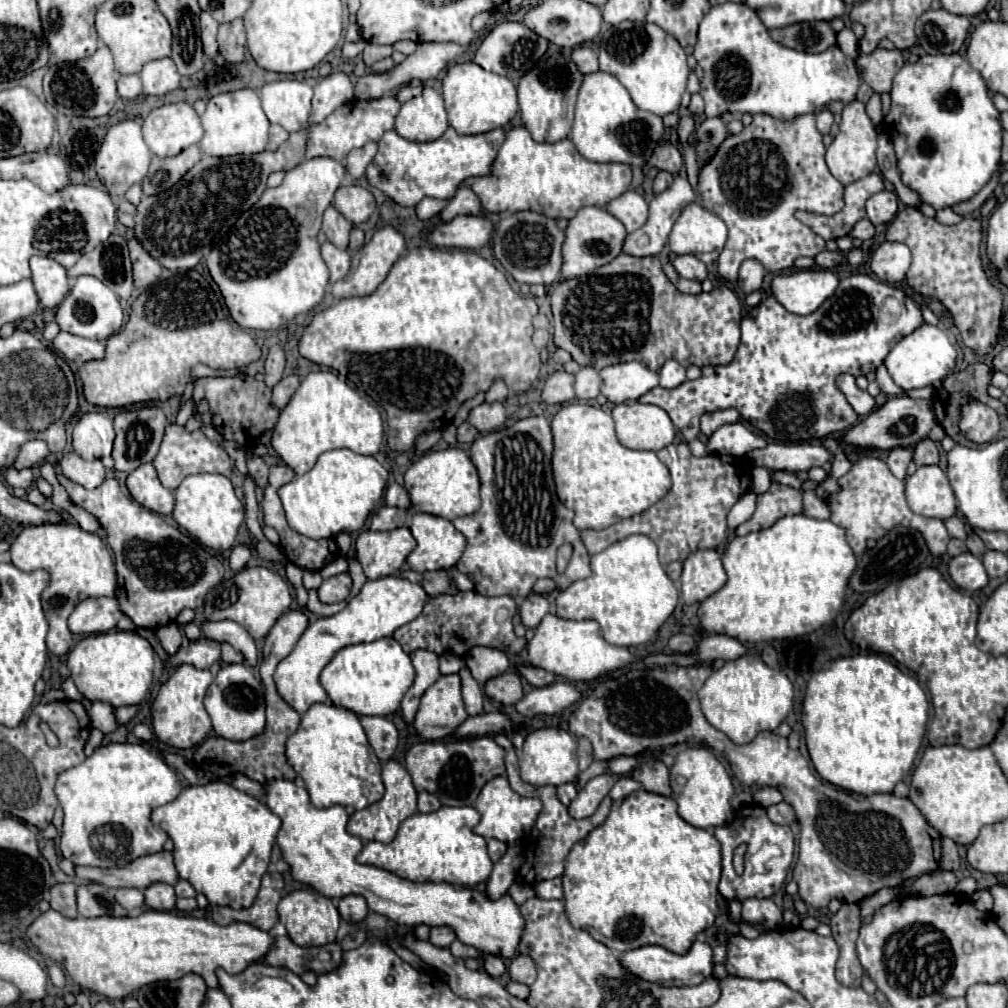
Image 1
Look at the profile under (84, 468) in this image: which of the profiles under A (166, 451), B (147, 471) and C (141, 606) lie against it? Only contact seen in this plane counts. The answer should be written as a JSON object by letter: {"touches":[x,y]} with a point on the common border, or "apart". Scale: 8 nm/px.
{"A":"apart","B":"apart","C":{"touches":[83,485]}}

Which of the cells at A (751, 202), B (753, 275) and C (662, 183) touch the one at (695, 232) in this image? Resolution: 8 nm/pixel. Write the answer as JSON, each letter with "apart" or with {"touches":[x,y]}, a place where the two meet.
{"A":{"touches":[720,219]},"B":"apart","C":"apart"}

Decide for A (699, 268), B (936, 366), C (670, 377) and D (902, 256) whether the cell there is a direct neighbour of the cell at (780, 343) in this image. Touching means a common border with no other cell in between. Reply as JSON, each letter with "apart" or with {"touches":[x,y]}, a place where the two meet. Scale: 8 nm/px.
{"A":"apart","B":{"touches":[900,339]},"C":{"touches":[673,387]},"D":{"touches":[882,280]}}

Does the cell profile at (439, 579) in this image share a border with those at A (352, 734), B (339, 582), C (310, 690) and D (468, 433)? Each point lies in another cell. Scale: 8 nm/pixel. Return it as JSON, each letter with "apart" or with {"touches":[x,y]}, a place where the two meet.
{"A":"apart","B":"apart","C":{"touches":[424,590]},"D":"apart"}

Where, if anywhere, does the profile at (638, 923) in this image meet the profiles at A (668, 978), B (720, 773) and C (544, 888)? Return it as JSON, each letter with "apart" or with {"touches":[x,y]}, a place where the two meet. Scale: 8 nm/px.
{"A":{"touches":[662,947]},"B":{"touches":[684,819]},"C":{"touches":[562,887]}}

